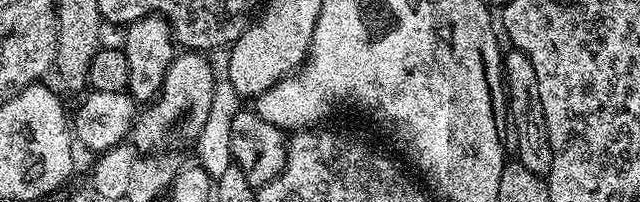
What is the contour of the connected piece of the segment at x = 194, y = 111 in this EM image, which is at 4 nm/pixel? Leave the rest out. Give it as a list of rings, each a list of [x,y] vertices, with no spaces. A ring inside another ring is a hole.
[[[187,50],[176,55],[163,79],[158,96],[138,113],[131,129],[130,143],[144,154],[162,153],[162,148],[175,148],[182,140],[198,140],[211,113],[217,77],[206,55]]]

